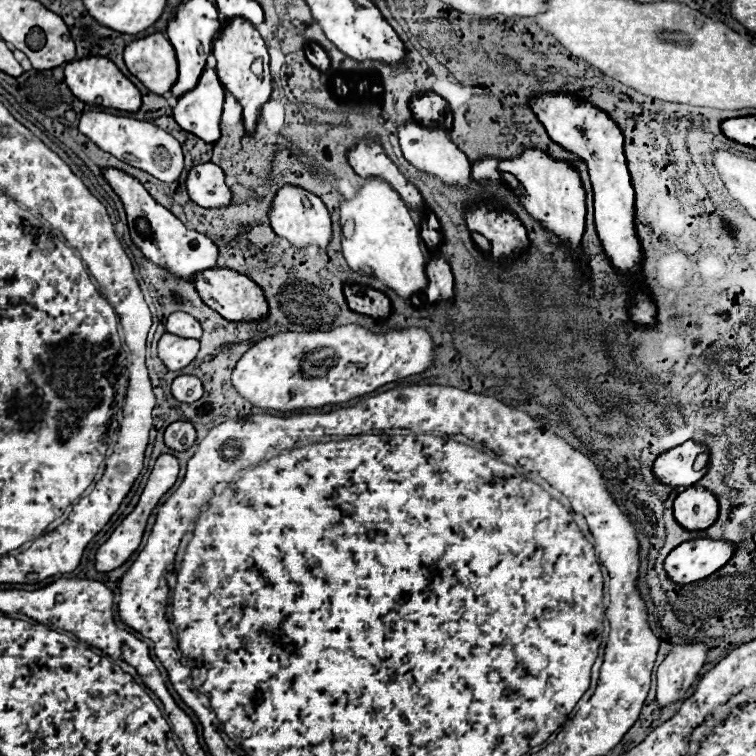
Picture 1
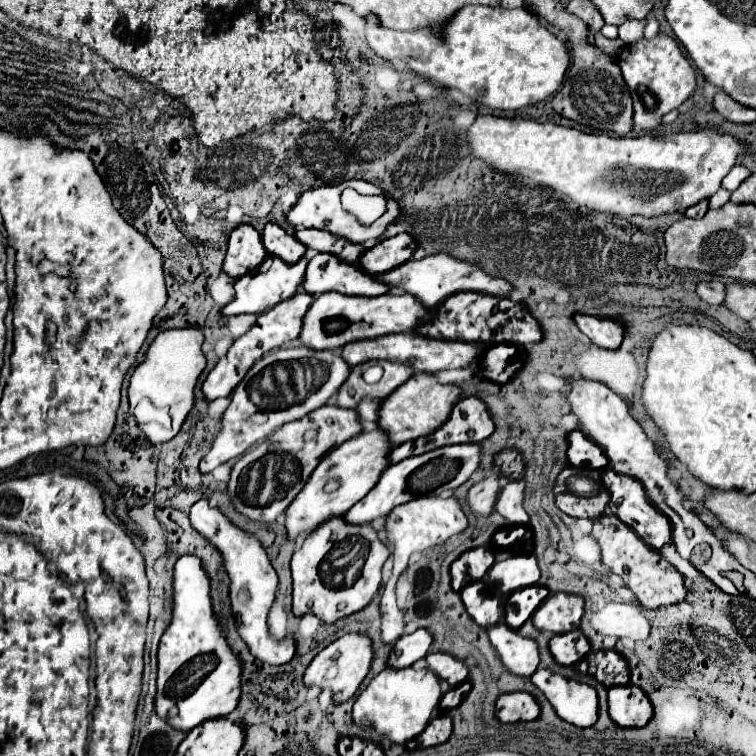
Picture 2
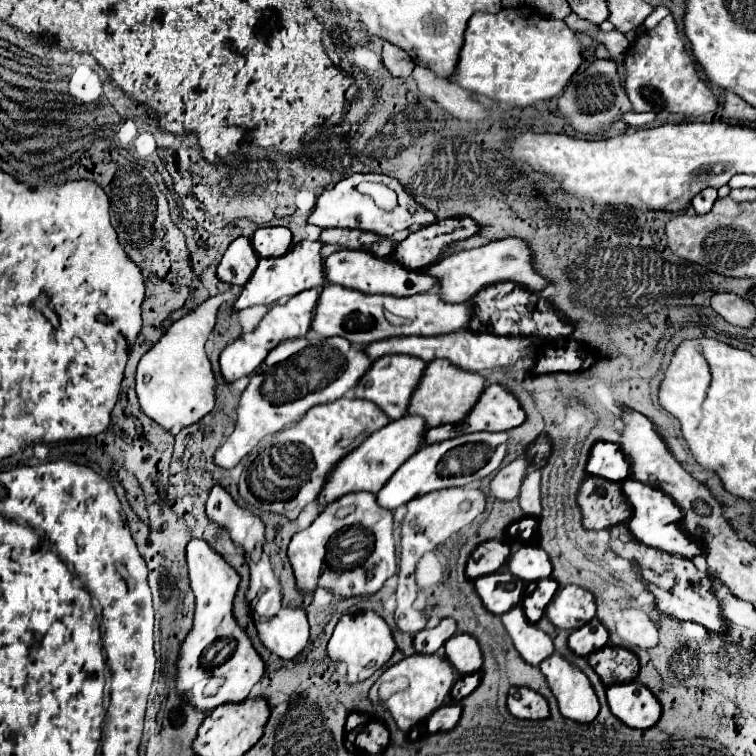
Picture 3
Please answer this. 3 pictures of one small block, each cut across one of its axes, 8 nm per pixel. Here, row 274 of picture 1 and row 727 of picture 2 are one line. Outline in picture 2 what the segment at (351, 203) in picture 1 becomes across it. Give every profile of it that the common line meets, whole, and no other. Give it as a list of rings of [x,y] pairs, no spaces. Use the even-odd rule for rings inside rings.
[[[412,666],[404,670],[386,668],[356,698],[352,716],[358,726],[372,726],[380,734],[384,734],[390,742],[404,744],[420,736],[420,732],[424,732],[432,718],[434,708],[440,704],[440,698],[442,698],[440,678],[432,670],[428,668],[414,670]]]

